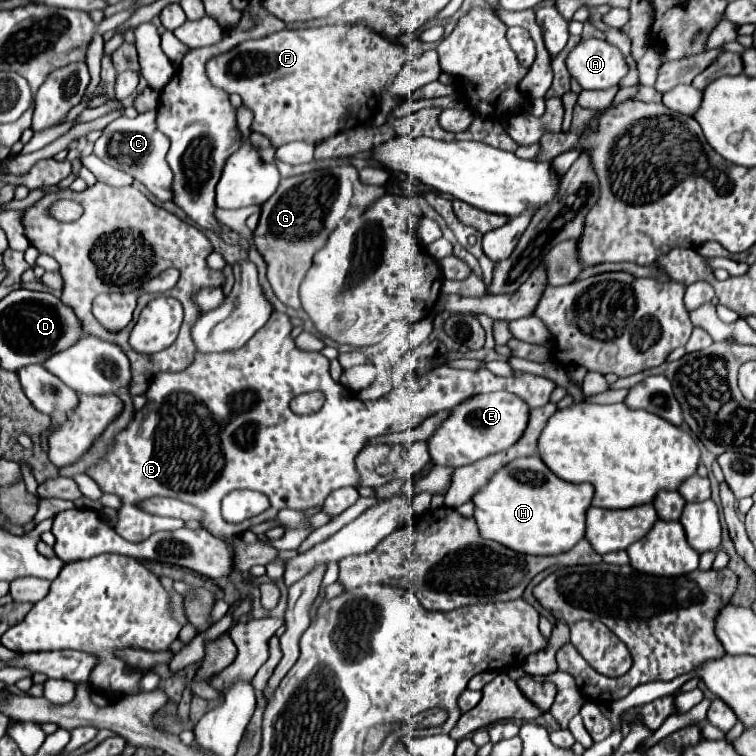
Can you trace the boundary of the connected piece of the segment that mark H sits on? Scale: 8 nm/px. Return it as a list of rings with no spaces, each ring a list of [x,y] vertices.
[[[524,457],[502,467],[492,477],[492,481],[472,497],[476,505],[474,519],[484,539],[494,539],[526,555],[558,555],[558,553],[570,551],[584,537],[586,511],[592,505],[592,495],[594,495],[594,487],[590,483],[580,483],[580,485],[568,483],[556,477],[540,457]]]

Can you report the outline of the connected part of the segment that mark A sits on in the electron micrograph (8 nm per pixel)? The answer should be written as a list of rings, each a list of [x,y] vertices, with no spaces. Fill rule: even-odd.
[[[606,39],[580,41],[568,55],[566,67],[582,89],[618,87],[628,73],[624,55]]]

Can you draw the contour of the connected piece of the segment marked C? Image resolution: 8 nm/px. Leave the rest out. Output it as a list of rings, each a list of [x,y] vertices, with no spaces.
[[[156,109],[140,113],[138,117],[130,119],[126,115],[114,119],[102,129],[100,139],[94,143],[94,155],[104,157],[106,163],[112,167],[118,167],[126,173],[130,173],[134,179],[144,183],[152,195],[156,195],[162,201],[172,199],[170,183],[172,183],[172,171],[166,163],[166,153],[170,147],[170,139],[156,129]]]

